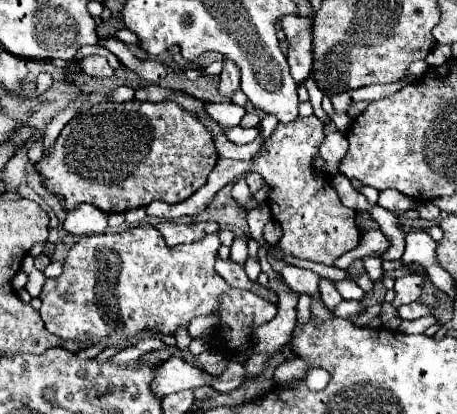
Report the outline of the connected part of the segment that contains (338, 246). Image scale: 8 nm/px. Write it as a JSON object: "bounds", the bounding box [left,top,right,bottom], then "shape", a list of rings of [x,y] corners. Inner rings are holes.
{"bounds":[146,117,360,265],"shape":[[[296,117],[296,121],[290,121],[288,125],[278,125],[274,133],[264,143],[264,149],[258,157],[252,161],[234,161],[234,159],[218,159],[216,167],[212,169],[208,183],[198,189],[192,197],[178,205],[168,205],[162,201],[154,201],[146,207],[150,217],[158,217],[164,221],[172,221],[184,215],[198,215],[202,213],[212,197],[226,185],[238,179],[238,175],[256,171],[260,173],[266,183],[270,185],[272,193],[268,199],[272,217],[280,223],[284,235],[278,243],[278,247],[284,253],[290,253],[300,259],[332,265],[338,257],[352,251],[360,243],[360,231],[356,227],[356,211],[342,205],[340,197],[336,195],[336,189],[332,185],[332,179],[324,173],[318,173],[314,167],[314,157],[320,153],[320,145],[324,141],[324,123],[316,117]]]}

